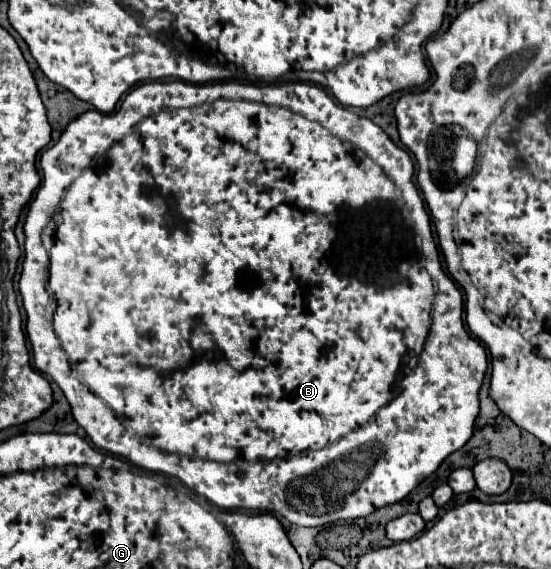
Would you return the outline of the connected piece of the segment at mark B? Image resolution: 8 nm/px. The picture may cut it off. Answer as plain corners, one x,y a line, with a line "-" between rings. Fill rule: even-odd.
183,81
143,83
135,87
123,99
121,107
115,113
87,111
79,115
77,119
73,119
63,131
63,135
59,137
59,141
53,147
43,151
41,169
43,169
43,181
33,201
29,203
27,219
25,219
25,237
27,237
25,261
23,261
21,281
19,281
23,307
27,311
25,329
33,347
35,367
57,381
67,401
71,403
75,421
87,431
87,435
99,449
105,449
113,455
121,455
141,469
177,477
191,491
207,497
211,503
215,503
221,509
249,509
249,511
273,513
273,515
285,517
293,525
325,527
337,521
353,521
359,517
367,517
375,509
399,503
419,483
423,483
431,473
435,473
447,455
461,449
471,439
473,425
479,415
479,389
483,385
483,377
487,371
487,353
483,345
465,331
465,325
461,319
463,295
457,283
449,275
445,275
445,271
441,269
438,249
431,235
431,221
425,211
419,189
416,183
413,183
413,173
415,173
413,159
405,149
397,147
389,139
389,135
371,119
359,117
351,113
349,109
333,103
333,97
323,87
309,85
309,83
251,85
251,83
237,83
237,81
205,83
205,85
193,85
-
373,205
377,205
377,219
373,215
375,211
371,211
-
47,223
53,225
53,247
49,255
45,253
45,247
41,243
41,231
-
418,237
427,243
425,247
432,245
432,252
424,252
425,256
435,256
433,259
429,257
431,273
427,271
427,265
423,261
421,241
417,241
-
48,281
49,289
57,301
57,309
53,315
47,311
-
423,343
425,343
425,353
421,353
-
403,373
407,379
405,379
405,389
401,393
399,377
-
355,429
359,430
357,431
357,449
351,449
349,441
355,433
349,433
349,431
-
299,477
303,477
301,499
289,499
291,497
289,493
295,495
295,491
287,491
287,489
-
297,501
311,501
311,505
303,503
301,507
297,507

